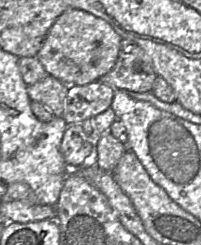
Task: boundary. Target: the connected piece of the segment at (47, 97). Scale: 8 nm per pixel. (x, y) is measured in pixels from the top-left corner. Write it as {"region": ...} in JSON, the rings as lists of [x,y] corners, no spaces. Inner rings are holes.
{"region":[[[47,75],[42,80],[27,87],[31,101],[36,101],[46,106],[57,118],[63,118],[63,111],[68,92],[68,85]]]}

